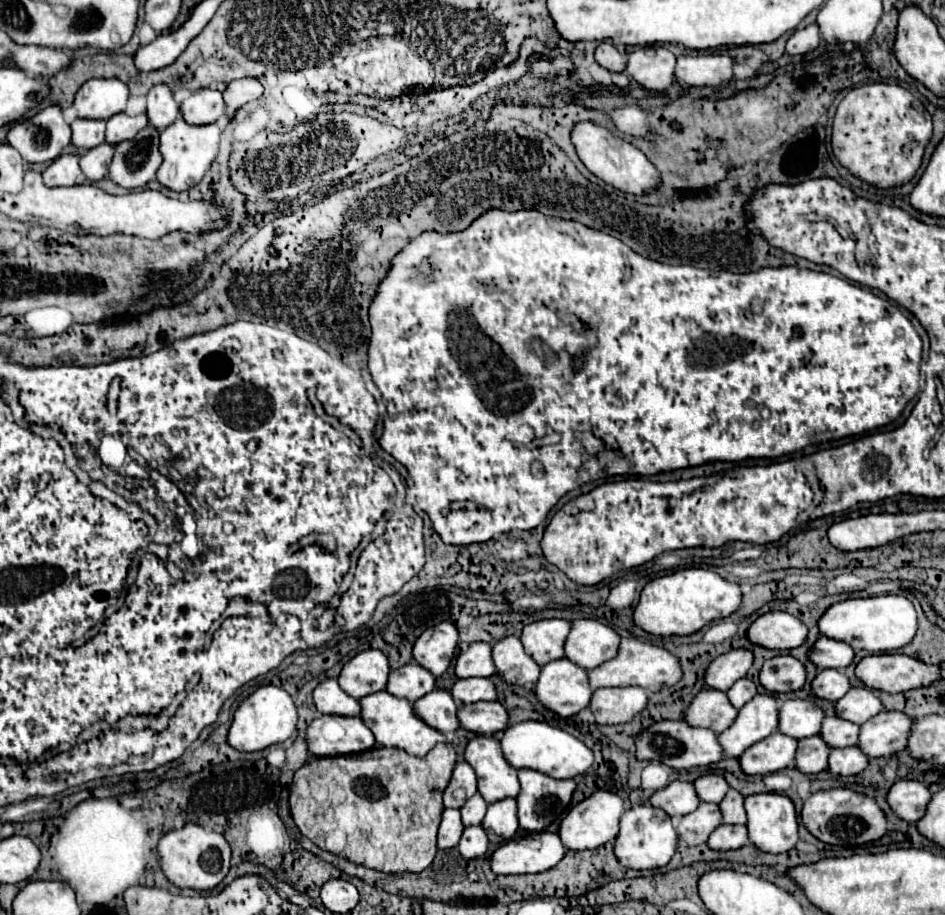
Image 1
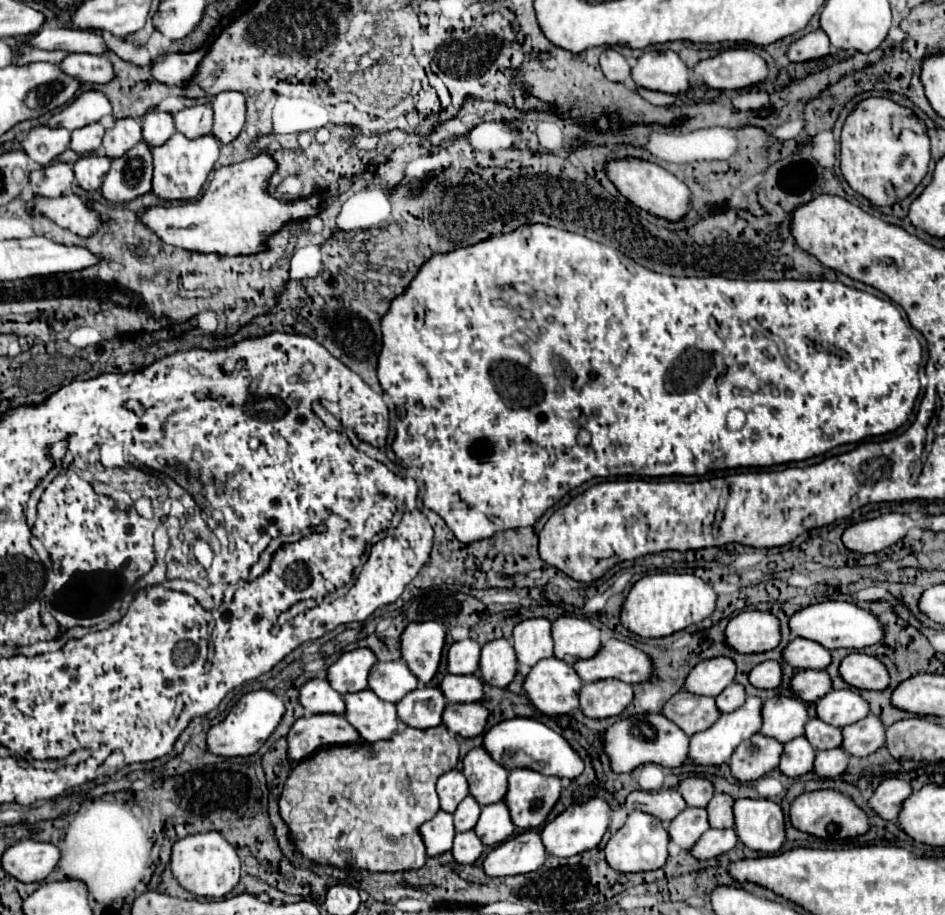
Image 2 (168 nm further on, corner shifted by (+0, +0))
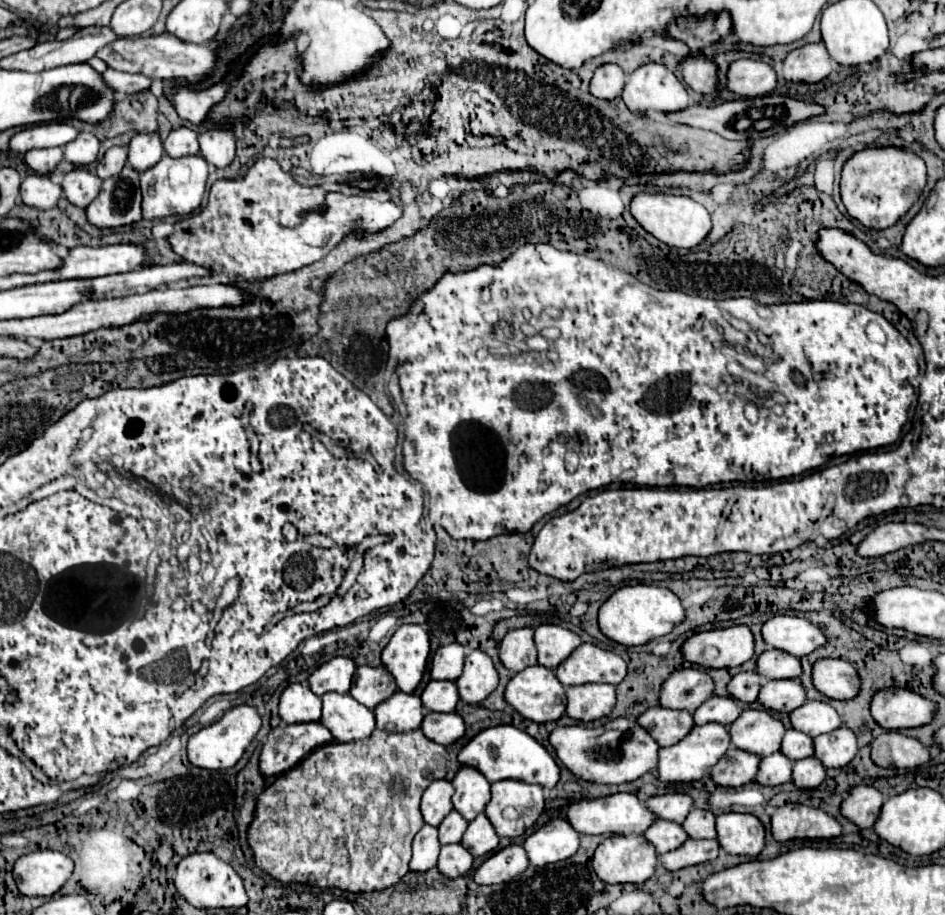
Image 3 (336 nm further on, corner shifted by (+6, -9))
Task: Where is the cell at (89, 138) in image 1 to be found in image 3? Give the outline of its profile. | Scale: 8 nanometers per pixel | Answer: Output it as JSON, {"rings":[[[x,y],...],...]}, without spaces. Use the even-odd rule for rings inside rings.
{"rings":[[[79,132],[79,138],[71,140],[65,148],[65,160],[71,164],[91,164],[99,154],[99,140],[91,132]]]}

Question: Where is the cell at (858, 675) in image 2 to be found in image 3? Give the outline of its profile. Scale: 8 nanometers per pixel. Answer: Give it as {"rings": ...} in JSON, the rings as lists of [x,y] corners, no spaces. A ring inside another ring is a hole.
{"rings":[[[823,658],[815,662],[811,680],[823,696],[833,700],[849,700],[859,692],[859,676],[845,660]]]}

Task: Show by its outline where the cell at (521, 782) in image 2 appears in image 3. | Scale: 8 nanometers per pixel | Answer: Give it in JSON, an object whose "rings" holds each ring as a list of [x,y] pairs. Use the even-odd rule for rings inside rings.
{"rings":[[[499,780],[491,784],[491,800],[485,814],[499,836],[521,836],[543,812],[543,788],[519,780]]]}

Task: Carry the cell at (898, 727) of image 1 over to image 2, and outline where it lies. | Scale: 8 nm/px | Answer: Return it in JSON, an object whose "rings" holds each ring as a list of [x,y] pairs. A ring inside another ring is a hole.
{"rings":[[[867,715],[865,719],[843,727],[843,749],[855,757],[867,757],[885,745],[885,725],[881,717]]]}

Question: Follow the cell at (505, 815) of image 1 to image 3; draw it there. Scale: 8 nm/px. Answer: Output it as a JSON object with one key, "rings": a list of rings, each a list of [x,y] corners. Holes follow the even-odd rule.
{"rings":[[[479,814],[473,822],[469,822],[461,844],[469,850],[471,856],[485,856],[499,846],[499,836],[495,834],[489,818],[485,814]]]}

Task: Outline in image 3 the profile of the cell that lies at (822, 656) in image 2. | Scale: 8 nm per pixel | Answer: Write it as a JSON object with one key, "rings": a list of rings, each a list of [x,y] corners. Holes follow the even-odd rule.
{"rings":[[[767,648],[759,658],[757,658],[757,674],[765,678],[799,678],[801,676],[801,664],[799,658]]]}

